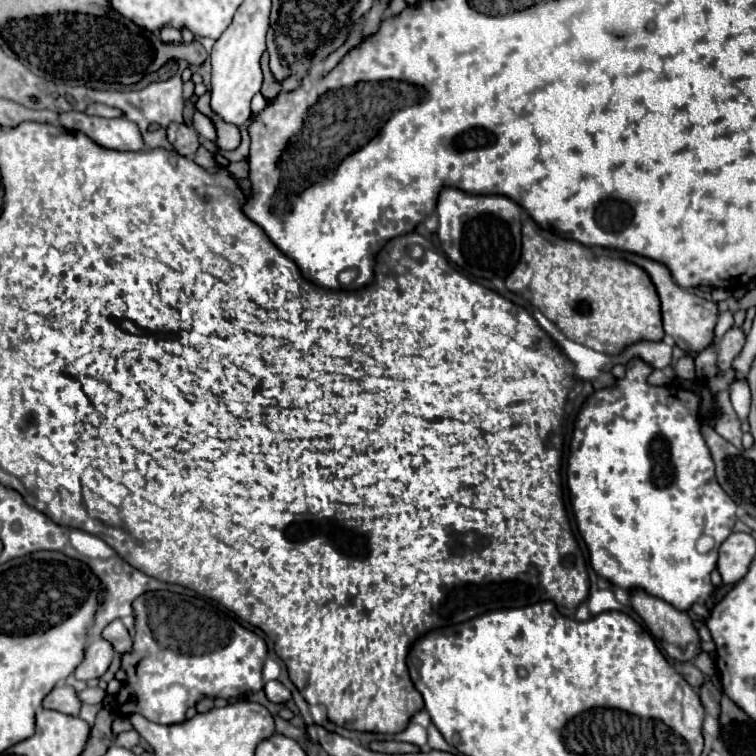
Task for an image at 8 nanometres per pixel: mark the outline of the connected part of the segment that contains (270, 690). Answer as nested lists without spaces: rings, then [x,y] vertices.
[[[277,680],[267,682],[263,690],[265,690],[265,694],[267,694],[267,700],[273,703],[284,704],[291,698],[291,692],[289,692],[283,684],[279,684]]]

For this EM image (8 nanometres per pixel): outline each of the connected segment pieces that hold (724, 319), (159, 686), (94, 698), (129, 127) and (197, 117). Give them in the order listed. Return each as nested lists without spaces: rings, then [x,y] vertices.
[[[723,312],[719,316],[719,322],[717,322],[717,328],[715,328],[715,344],[719,342],[719,338],[733,326],[733,312]]]
[[[155,590],[155,592],[145,592],[141,596],[137,596],[133,600],[133,612],[135,612],[135,636],[133,636],[133,648],[127,654],[121,654],[121,670],[125,670],[127,680],[123,682],[121,690],[115,696],[115,710],[121,716],[131,716],[131,714],[141,714],[147,720],[153,720],[157,724],[179,724],[185,720],[185,712],[187,708],[195,706],[201,698],[209,696],[209,698],[241,698],[247,692],[257,692],[263,688],[263,678],[261,678],[261,670],[263,670],[263,662],[267,658],[267,644],[261,636],[257,636],[253,630],[247,630],[245,626],[241,626],[233,616],[233,612],[229,612],[227,608],[223,608],[221,604],[207,600],[203,596],[195,596],[195,594],[177,594],[177,592],[169,592],[169,590]]]
[[[85,688],[85,690],[77,692],[77,696],[85,704],[101,704],[103,698],[105,698],[105,690],[101,690],[101,688]]]
[[[83,112],[61,114],[59,124],[69,132],[83,132],[95,144],[109,150],[143,150],[137,126],[127,118],[99,118]]]
[[[195,112],[193,116],[193,127],[196,132],[209,140],[215,140],[215,132],[213,132],[213,124],[209,124],[209,118],[200,112]]]

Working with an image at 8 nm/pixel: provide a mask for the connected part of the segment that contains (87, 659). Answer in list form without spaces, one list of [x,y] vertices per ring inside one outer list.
[[[95,640],[89,642],[83,654],[83,662],[75,668],[75,678],[77,680],[89,680],[89,678],[101,678],[113,658],[113,646],[107,640]]]

